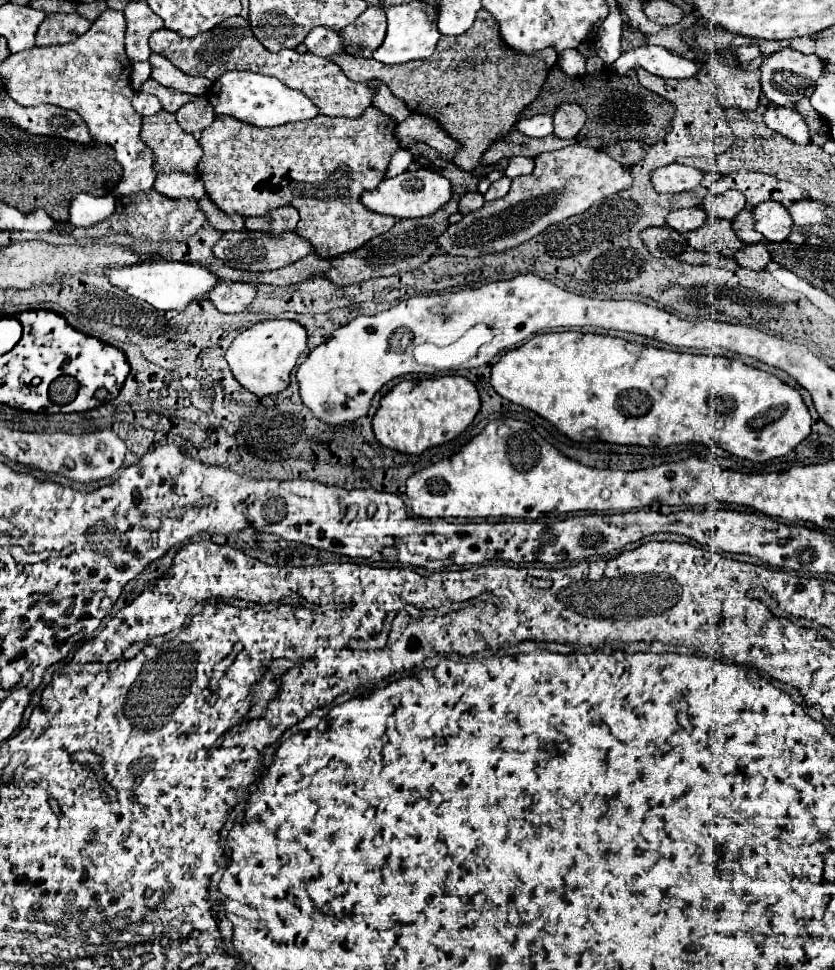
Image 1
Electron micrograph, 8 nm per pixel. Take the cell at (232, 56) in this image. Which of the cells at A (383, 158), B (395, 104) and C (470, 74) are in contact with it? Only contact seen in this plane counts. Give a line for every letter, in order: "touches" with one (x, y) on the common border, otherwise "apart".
A: touches (345, 116)
B: touches (373, 94)
C: touches (345, 74)

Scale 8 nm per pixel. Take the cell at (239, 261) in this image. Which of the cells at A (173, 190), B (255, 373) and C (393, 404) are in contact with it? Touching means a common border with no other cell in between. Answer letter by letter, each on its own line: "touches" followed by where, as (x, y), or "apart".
A: apart
B: apart
C: apart

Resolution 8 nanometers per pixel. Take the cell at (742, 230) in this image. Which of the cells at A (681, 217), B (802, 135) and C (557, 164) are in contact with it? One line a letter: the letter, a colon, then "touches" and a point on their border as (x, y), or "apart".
A: apart
B: apart
C: apart

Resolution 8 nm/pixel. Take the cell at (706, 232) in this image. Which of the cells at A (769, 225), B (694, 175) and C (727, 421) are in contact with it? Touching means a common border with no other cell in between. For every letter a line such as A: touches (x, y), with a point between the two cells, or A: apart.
A: apart
B: apart
C: apart

